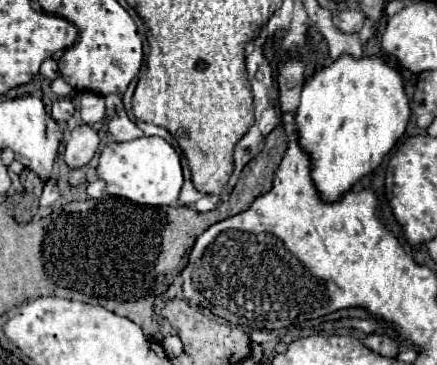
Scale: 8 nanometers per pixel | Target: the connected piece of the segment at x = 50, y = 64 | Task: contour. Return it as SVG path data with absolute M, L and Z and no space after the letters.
M46 59L41 64L39 73L50 80L55 79L59 74L57 62L53 59Z

